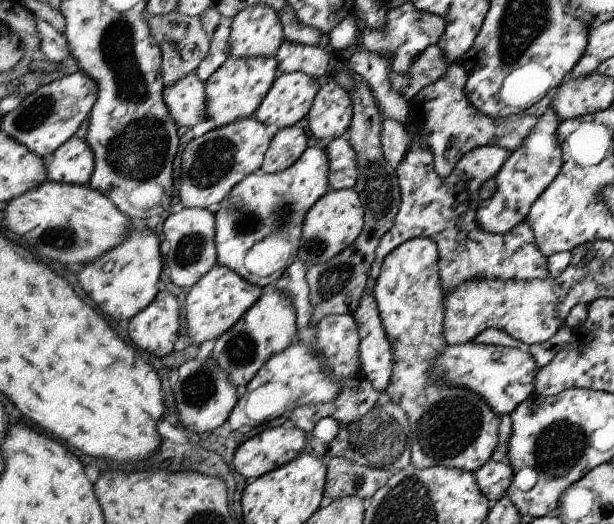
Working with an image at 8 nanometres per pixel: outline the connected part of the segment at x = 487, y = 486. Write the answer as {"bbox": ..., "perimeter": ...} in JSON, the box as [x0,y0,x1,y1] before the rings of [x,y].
{"bbox":[474,459,516,502],"perimeter":[[[491,459],[474,473],[483,494],[496,502],[506,496],[516,472],[509,462]]]}

